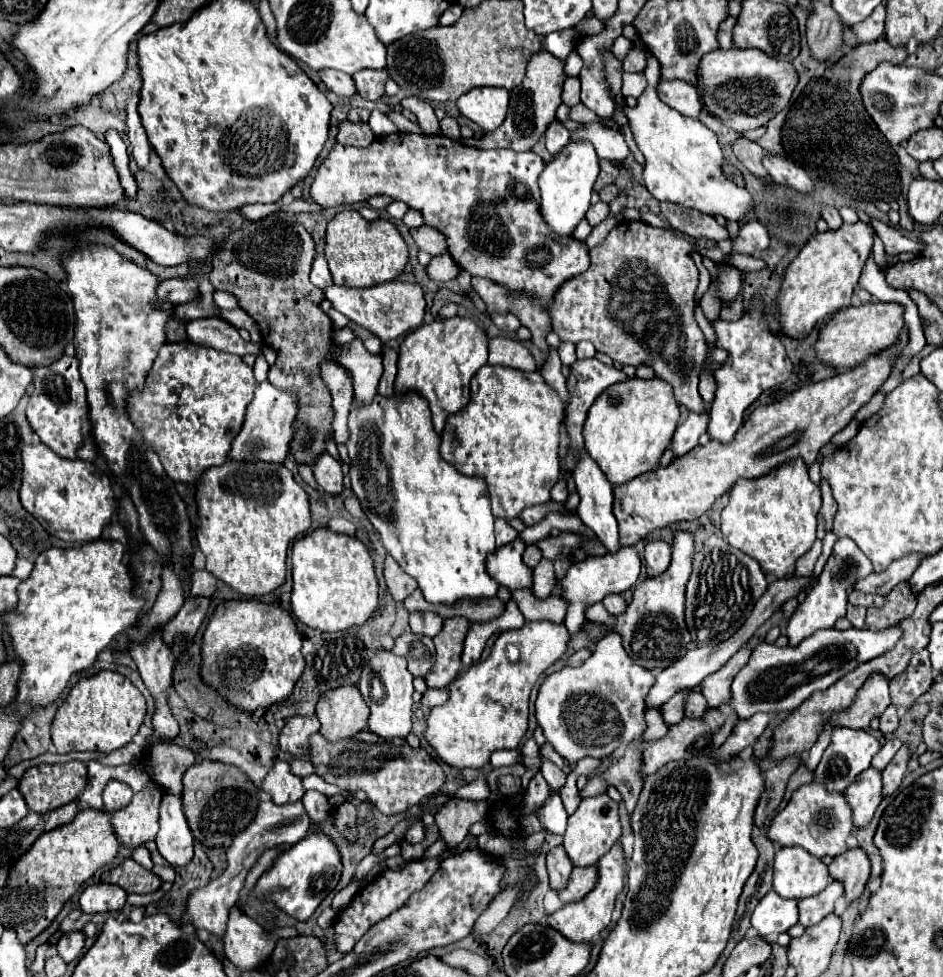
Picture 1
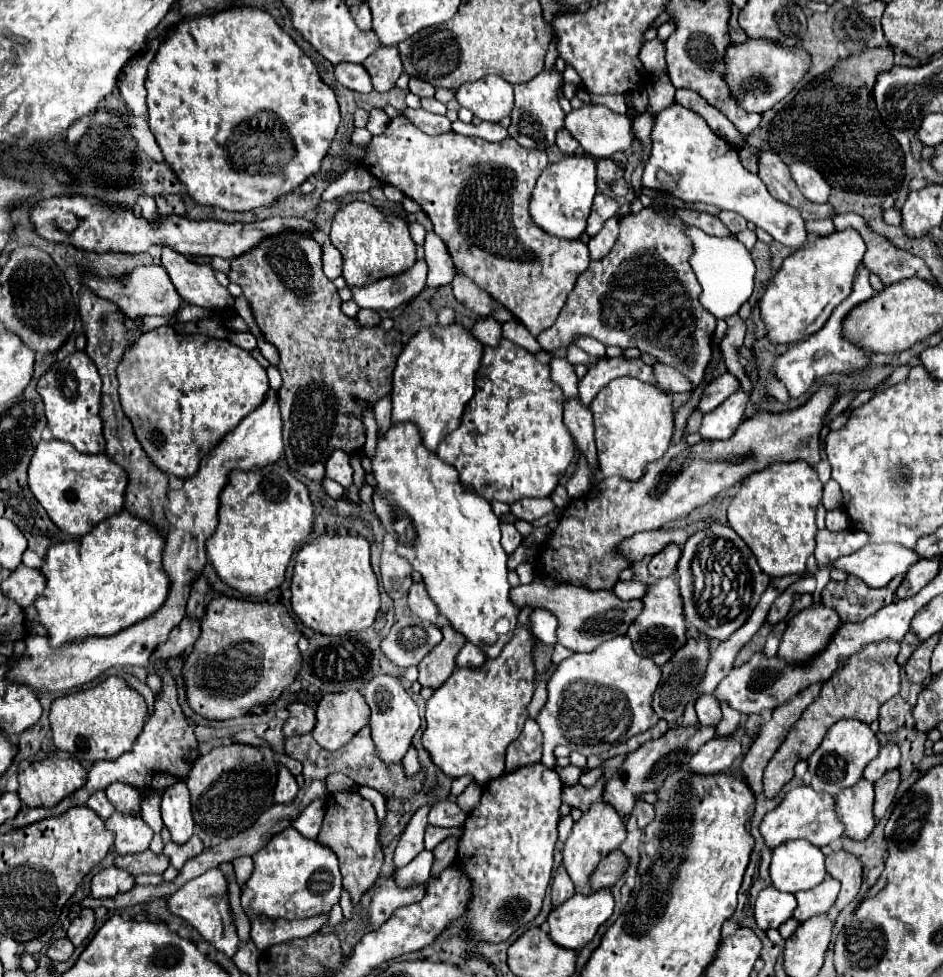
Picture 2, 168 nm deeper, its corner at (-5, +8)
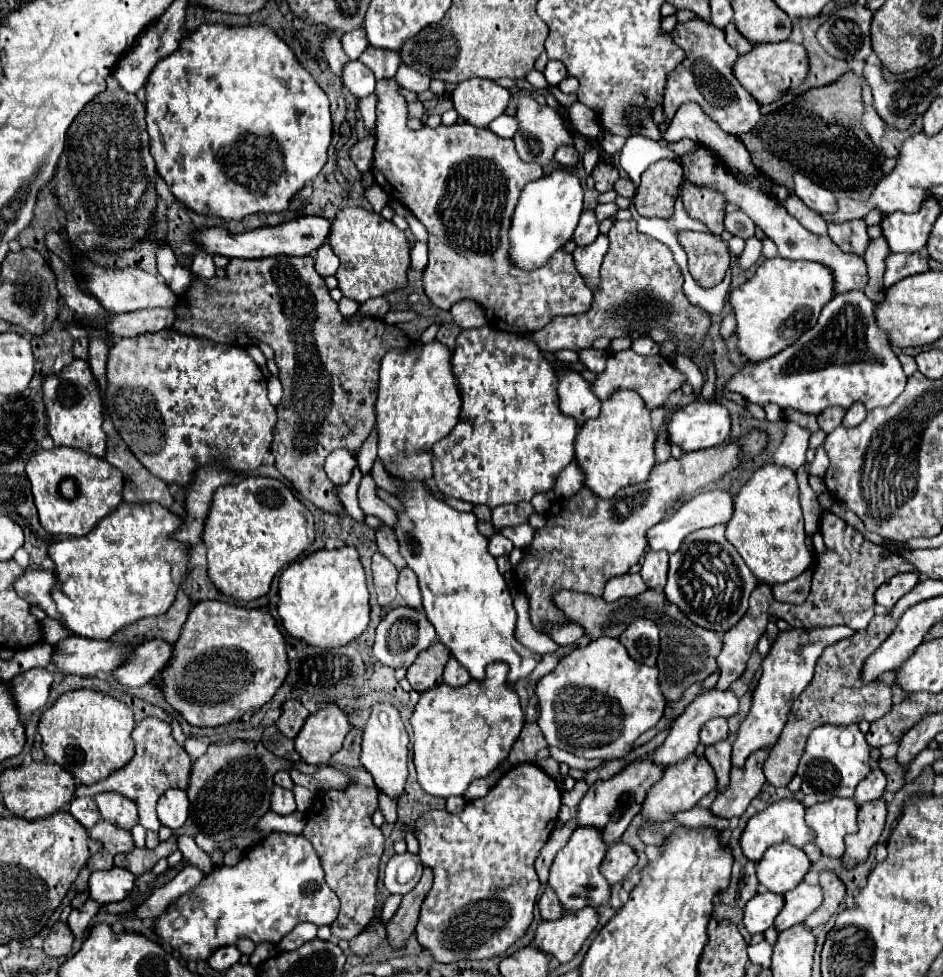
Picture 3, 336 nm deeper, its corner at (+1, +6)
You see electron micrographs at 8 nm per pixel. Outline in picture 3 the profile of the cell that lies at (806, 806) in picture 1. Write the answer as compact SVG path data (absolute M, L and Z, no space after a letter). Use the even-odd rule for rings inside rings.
M797 800L773 802L771 806L767 806L763 812L757 812L747 822L747 826L739 838L739 844L741 844L745 858L753 860L753 862L759 862L761 856L765 854L765 850L773 844L779 844L779 842L789 842L797 848L803 848L805 844L813 842L813 832L809 832L809 826L805 824L805 804L801 804Z

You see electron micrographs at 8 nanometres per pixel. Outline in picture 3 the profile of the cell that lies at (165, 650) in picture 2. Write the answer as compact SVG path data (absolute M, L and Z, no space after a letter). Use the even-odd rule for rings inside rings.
M149 640L141 644L133 656L129 656L119 668L113 670L113 678L127 688L141 688L151 678L163 670L163 666L171 658L171 644L165 644L165 640Z

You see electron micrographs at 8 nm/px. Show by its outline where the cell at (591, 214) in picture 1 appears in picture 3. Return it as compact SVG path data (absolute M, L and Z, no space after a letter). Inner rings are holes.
M585 210L581 214L581 220L579 220L575 232L573 232L573 242L577 246L589 246L597 236L599 236L599 224L595 220L595 212Z

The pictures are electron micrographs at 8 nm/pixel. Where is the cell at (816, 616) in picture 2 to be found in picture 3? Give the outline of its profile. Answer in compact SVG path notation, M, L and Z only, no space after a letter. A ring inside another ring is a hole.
M833 626L833 628L823 628L823 630L819 630L819 628L811 628L811 630L789 628L787 632L781 632L775 638L769 654L763 660L763 674L753 692L751 708L749 708L745 720L741 722L741 726L737 730L737 738L733 742L733 752L731 752L733 766L743 768L749 754L753 754L761 748L771 748L777 742L777 738L785 726L789 708L791 708L793 700L797 700L797 696L811 682L815 662L821 656L821 652L825 650L825 646L839 642L843 638L849 638L853 634L855 634L855 630L843 628L843 626Z

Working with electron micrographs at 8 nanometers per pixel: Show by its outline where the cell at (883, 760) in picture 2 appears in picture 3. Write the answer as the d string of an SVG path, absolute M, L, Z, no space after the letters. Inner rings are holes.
M873 768L871 774L861 784L857 784L853 800L857 806L863 806L865 802L879 800L883 796L883 790L885 790L885 774L879 768Z

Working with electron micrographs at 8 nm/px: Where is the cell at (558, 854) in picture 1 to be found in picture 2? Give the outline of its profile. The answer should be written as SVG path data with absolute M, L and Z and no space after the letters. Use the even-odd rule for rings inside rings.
M561 864L561 866L555 870L555 876L553 876L553 886L551 886L553 906L563 904L563 902L565 902L565 900L569 900L573 894L575 894L575 884L573 884L573 880L569 878L569 874L567 874L565 866Z

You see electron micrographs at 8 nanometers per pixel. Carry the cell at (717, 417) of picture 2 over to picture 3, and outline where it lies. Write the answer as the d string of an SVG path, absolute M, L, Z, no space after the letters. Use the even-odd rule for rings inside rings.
M695 400L689 402L677 412L673 412L667 418L667 442L671 446L679 446L683 452L695 452L695 450L705 450L713 446L721 446L729 442L729 428L731 428L731 418L729 410L723 408L719 402L705 402L705 400Z

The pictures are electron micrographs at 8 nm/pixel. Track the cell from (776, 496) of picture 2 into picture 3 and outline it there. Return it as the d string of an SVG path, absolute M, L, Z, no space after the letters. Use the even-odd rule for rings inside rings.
M777 464L759 468L739 490L735 512L727 522L727 540L737 548L757 582L775 586L803 574L813 564L803 532L803 512L799 506L799 486L791 470Z

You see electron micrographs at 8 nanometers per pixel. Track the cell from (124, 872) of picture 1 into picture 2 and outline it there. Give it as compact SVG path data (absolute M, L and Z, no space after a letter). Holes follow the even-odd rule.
M151 850L139 852L139 854L127 854L127 856L117 856L115 866L127 870L133 876L139 874L163 874L167 870L167 858L163 854L153 854Z

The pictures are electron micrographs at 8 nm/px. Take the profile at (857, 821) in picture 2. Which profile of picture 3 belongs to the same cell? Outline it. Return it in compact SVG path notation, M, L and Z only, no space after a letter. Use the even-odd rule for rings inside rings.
M851 798L817 802L807 808L805 822L813 830L813 842L821 854L841 858L845 852L843 838L857 832L857 804Z

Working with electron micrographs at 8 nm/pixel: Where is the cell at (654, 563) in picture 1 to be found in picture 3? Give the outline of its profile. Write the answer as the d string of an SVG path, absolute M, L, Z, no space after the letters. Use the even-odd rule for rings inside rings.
M649 552L645 554L643 566L641 566L641 576L647 588L657 588L665 586L667 582L667 564L669 564L669 554L667 552Z

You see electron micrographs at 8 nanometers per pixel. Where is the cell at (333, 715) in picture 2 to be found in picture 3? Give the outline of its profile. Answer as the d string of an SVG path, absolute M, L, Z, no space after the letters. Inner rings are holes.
M335 704L315 712L303 724L295 738L295 750L301 760L311 766L325 766L325 762L341 750L351 724Z

